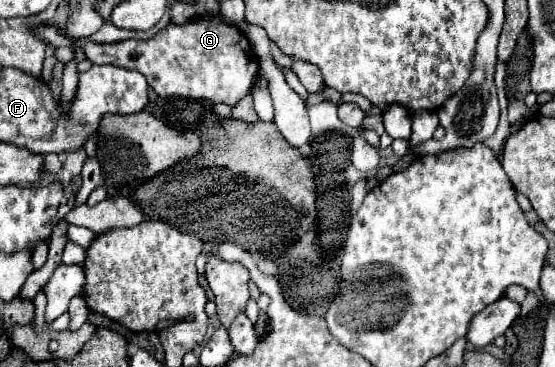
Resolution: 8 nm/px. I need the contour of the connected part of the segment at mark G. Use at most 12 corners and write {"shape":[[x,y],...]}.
{"shape":[[221,16],[151,40],[81,44],[93,64],[137,70],[157,96],[235,106],[257,80],[245,34]]}

